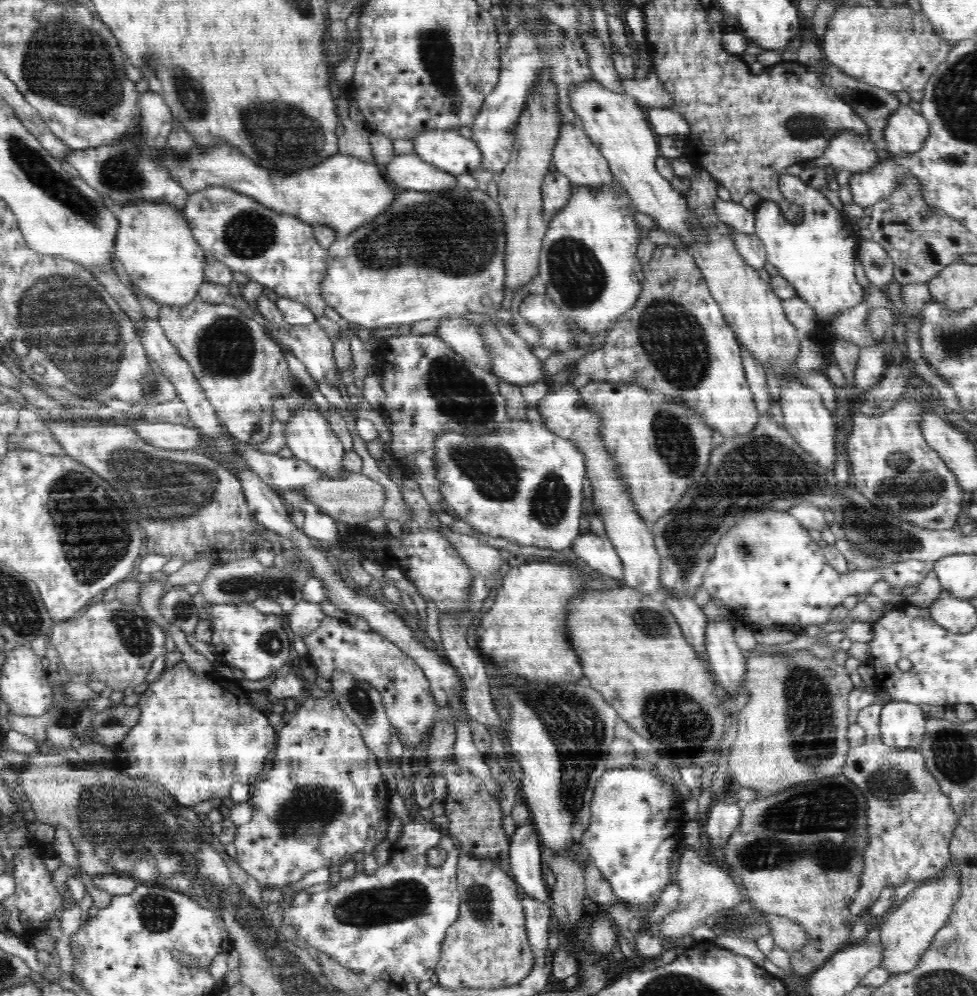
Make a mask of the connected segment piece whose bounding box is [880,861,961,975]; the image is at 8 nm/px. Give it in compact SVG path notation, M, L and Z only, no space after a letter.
M954 861L950 862L933 879L927 879L925 883L910 892L896 911L883 922L880 929L880 943L884 945L882 967L889 970L891 975L912 970L928 950L936 932L948 922L954 902L960 896L960 870L961 868Z

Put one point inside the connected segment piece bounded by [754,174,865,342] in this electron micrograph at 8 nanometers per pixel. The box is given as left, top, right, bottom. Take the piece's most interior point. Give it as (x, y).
(816, 256)

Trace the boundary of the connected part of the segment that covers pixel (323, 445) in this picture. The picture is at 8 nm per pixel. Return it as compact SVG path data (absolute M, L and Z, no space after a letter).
M310 399L302 402L299 411L291 415L288 422L284 424L284 436L286 436L286 445L292 451L294 457L306 461L310 466L317 468L326 474L329 478L343 478L349 472L342 466L343 456L346 454L338 435L332 431L330 423L326 417L320 413L318 405Z

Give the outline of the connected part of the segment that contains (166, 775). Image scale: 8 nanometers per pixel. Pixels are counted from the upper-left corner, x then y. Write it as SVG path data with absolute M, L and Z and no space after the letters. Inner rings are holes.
M178 662L170 670L163 670L154 683L140 695L138 723L116 744L114 766L128 776L163 786L167 793L182 806L194 806L212 798L228 797L232 784L241 782L252 785L266 764L266 756L274 750L276 730L271 726L264 711L255 710L247 703L248 698L237 698L224 691L220 677L198 675L186 662Z

